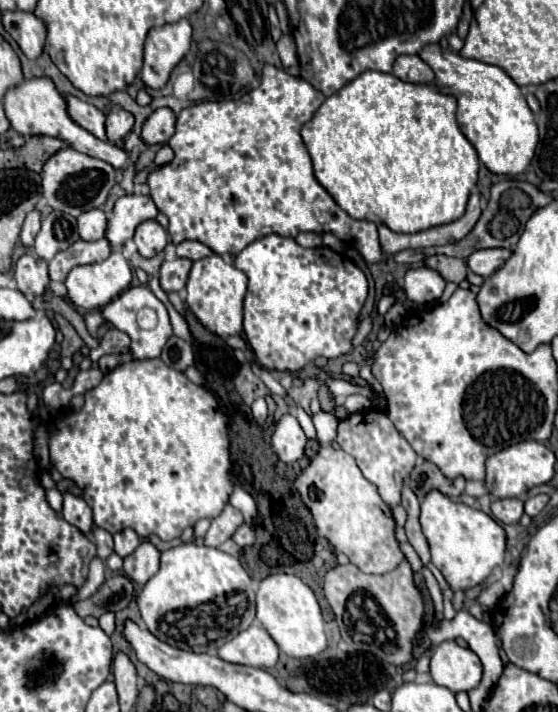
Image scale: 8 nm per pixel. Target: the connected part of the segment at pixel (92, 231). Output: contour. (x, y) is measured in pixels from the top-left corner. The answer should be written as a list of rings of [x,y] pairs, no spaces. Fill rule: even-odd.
[[[101,209],[85,211],[77,217],[77,221],[79,221],[79,235],[83,241],[97,241],[105,237],[107,217]]]

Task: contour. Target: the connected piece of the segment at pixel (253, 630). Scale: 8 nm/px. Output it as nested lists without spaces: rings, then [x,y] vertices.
[[[253,623],[249,629],[241,631],[233,641],[225,643],[219,649],[219,657],[237,665],[271,669],[279,661],[279,647],[259,623]]]

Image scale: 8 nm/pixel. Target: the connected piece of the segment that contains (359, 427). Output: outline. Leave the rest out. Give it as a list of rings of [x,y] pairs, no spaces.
[[[363,411],[363,413],[355,413],[343,421],[339,421],[339,429],[337,429],[337,443],[343,451],[347,451],[349,455],[353,455],[353,459],[357,461],[359,469],[363,471],[363,475],[377,485],[381,499],[393,509],[401,503],[401,483],[403,479],[413,471],[415,461],[417,461],[417,453],[413,451],[413,447],[405,441],[405,437],[401,437],[401,433],[397,433],[395,425],[389,421],[389,417],[385,413],[377,413],[377,411]]]

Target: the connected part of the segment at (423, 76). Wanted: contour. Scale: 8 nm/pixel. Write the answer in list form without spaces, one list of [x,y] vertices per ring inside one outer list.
[[[401,55],[393,65],[393,75],[401,81],[409,81],[415,85],[431,85],[435,75],[431,67],[419,59],[419,55]]]

